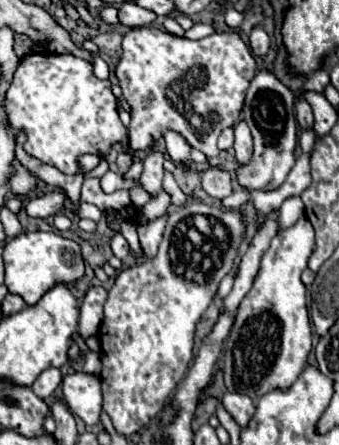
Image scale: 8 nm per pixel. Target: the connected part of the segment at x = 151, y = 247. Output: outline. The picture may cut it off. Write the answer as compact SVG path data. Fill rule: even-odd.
M161 215L161 217L153 219L153 221L143 221L143 223L135 221L137 233L139 233L139 243L141 243L141 247L143 247L147 257L157 255L157 247L161 243L165 223L167 223L167 215Z

